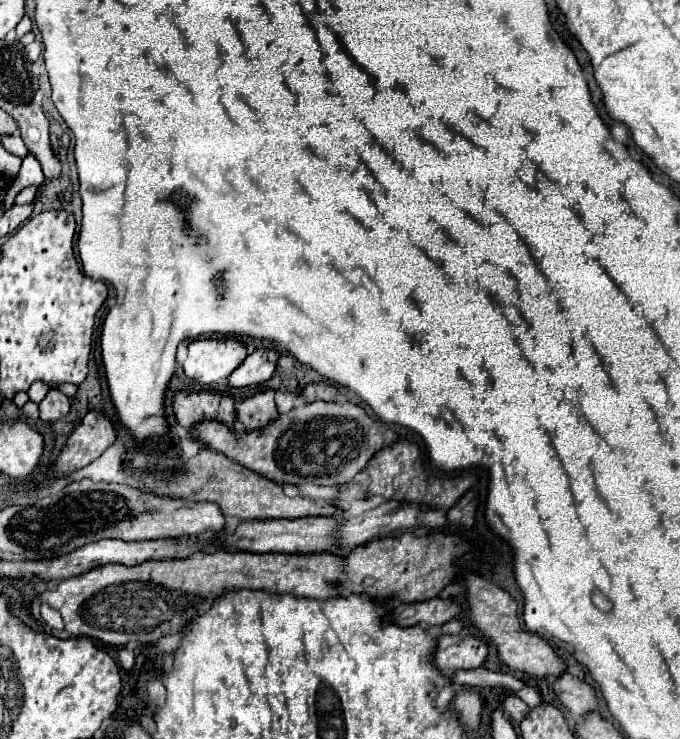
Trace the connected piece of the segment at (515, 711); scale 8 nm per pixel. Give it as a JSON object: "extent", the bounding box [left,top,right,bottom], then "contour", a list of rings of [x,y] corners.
{"extent":[502,695,528,721],"contour":[[[512,695],[502,701],[502,707],[514,721],[520,721],[528,713],[528,705],[524,701],[520,701],[518,697],[512,697]]]}

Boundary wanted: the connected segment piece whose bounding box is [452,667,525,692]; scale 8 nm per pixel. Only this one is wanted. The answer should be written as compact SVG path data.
M483 667L471 670L458 670L452 677L452 683L468 686L503 687L514 692L524 688L525 683L511 675L489 671Z

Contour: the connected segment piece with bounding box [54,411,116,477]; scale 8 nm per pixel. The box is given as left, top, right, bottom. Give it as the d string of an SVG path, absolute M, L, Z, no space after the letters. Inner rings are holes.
M90 411L76 431L70 435L66 447L62 449L58 461L54 463L56 475L64 475L68 471L78 471L98 459L112 443L116 441L114 425L104 417Z

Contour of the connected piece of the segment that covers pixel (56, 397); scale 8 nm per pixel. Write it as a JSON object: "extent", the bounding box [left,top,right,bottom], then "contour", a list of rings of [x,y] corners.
{"extent":[40,389,70,421],"contour":[[[52,389],[40,401],[40,419],[42,421],[56,421],[56,419],[68,415],[68,411],[70,411],[70,399],[56,389]]]}

